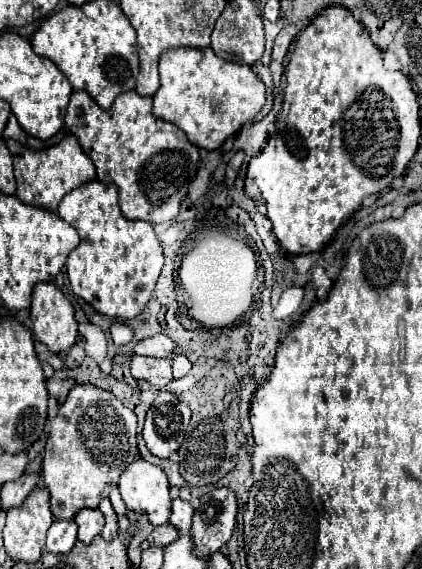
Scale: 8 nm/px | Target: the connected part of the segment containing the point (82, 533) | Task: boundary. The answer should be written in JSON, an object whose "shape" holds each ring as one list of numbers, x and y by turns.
{"shape":[[80,510,74,518,74,522,78,524,78,540,84,544,90,544,94,536,98,536,104,528,104,516,100,510]]}

